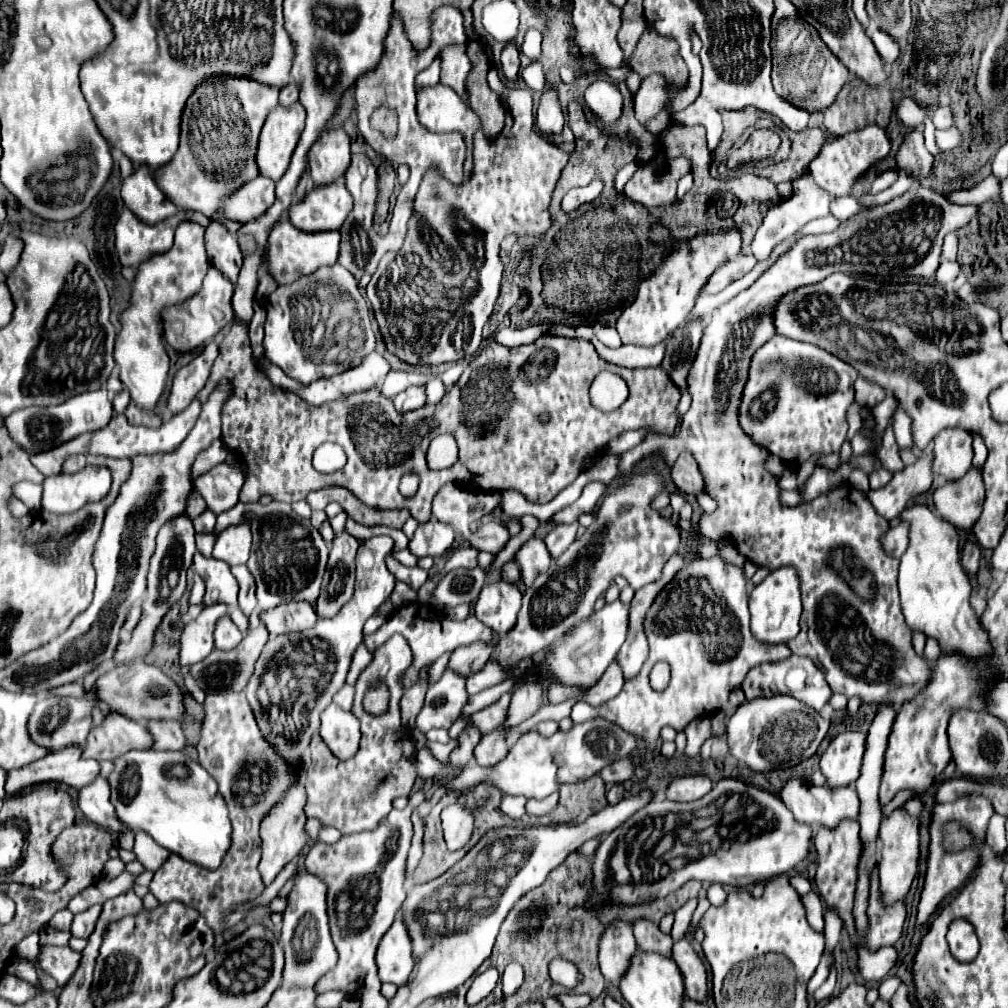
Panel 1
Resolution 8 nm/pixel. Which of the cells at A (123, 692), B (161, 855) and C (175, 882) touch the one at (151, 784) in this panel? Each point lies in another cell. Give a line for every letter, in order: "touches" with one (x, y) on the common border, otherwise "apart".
A: apart
B: touches (154, 840)
C: touches (230, 823)

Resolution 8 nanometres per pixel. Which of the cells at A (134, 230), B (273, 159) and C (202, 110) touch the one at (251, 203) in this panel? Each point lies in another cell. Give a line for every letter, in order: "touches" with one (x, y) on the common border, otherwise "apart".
A: apart
B: touches (268, 176)
C: touches (237, 191)

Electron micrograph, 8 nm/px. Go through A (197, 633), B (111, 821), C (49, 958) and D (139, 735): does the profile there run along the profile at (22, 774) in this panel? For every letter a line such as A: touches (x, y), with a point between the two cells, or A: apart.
A: apart
B: touches (90, 782)
C: apart
D: touches (88, 758)

